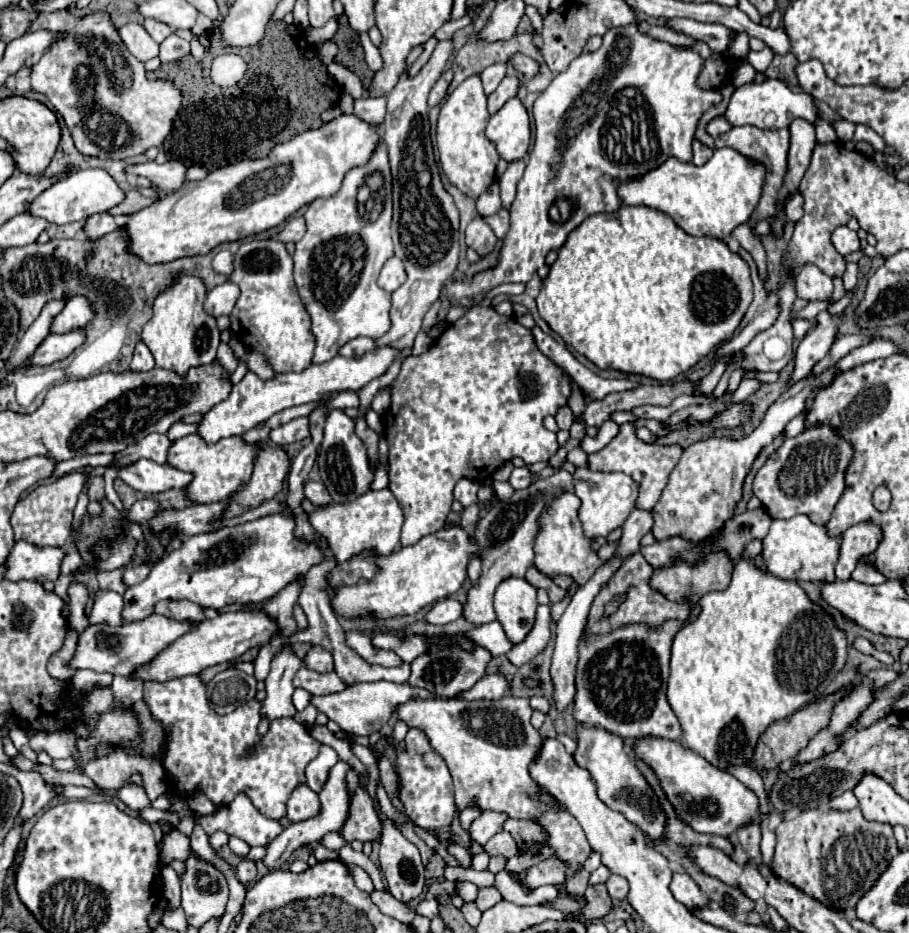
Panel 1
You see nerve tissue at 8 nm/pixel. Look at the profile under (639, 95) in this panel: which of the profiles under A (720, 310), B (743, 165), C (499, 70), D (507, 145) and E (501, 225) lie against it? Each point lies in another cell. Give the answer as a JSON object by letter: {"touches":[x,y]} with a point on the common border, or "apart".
{"A":{"touches":[584,219]},"B":{"touches":[647,172]},"C":"apart","D":{"touches":[528,152]},"E":{"touches":[509,224]}}

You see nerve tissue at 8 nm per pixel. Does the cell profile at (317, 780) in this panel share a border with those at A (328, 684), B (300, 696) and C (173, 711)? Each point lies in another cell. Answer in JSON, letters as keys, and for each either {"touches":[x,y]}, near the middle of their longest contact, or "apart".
{"A":"apart","B":"apart","C":{"touches":[309,762]}}

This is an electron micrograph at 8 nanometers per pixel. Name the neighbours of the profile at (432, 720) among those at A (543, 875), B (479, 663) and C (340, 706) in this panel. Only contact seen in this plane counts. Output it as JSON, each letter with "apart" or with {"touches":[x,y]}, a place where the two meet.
{"A":{"touches":[564,864]},"B":{"touches":[446,698]},"C":{"touches":[411,699]}}

